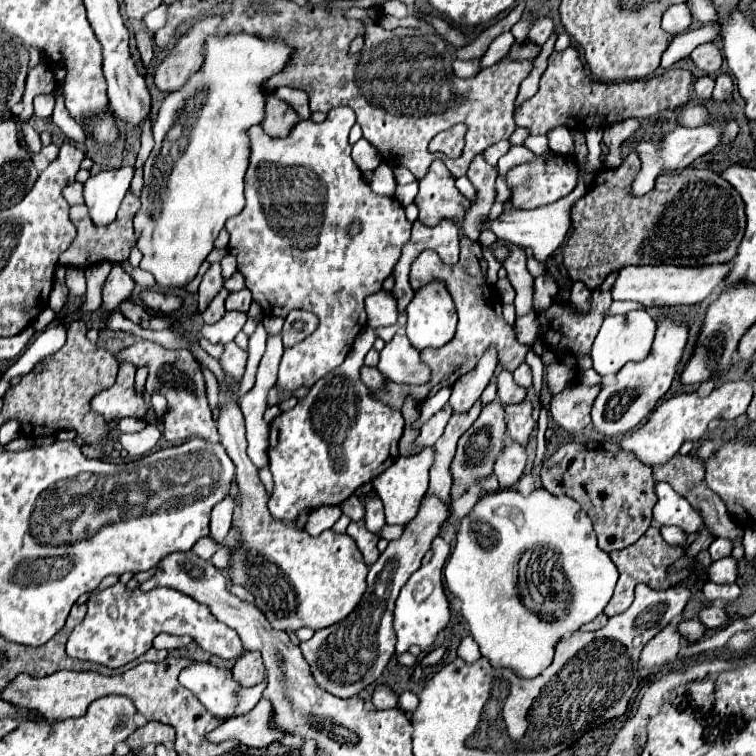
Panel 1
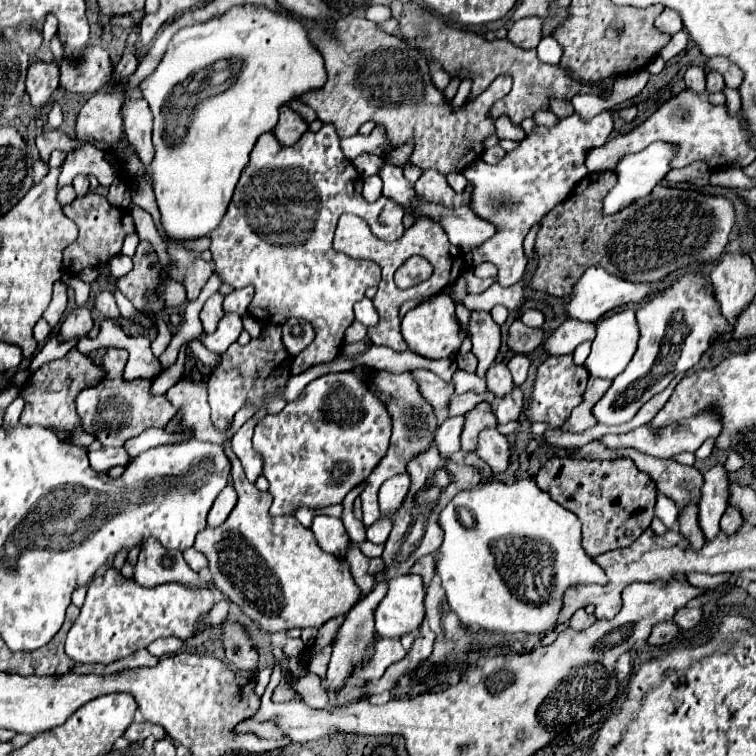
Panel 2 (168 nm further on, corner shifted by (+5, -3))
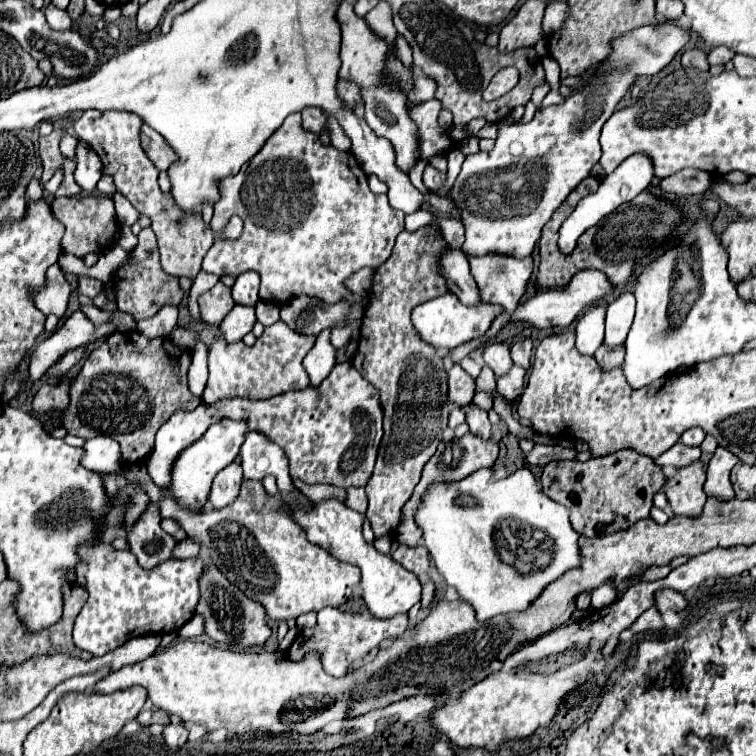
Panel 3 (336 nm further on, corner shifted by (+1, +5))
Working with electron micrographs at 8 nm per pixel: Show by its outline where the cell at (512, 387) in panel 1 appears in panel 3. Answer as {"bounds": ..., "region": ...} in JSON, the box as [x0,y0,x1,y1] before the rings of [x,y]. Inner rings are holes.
{"bounds":[483,342,513,376],"region":[[[503,342],[487,344],[485,350],[483,350],[483,360],[495,372],[495,376],[501,376],[501,374],[509,372],[509,368],[513,366],[511,354],[509,354],[509,346],[503,344]]]}

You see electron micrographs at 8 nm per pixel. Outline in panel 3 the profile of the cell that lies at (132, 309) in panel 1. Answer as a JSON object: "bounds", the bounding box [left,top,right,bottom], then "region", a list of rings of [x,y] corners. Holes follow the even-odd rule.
{"bounds":[79,276,103,298],"region":[[[79,276],[79,292],[89,296],[89,298],[95,298],[97,292],[103,288],[101,282],[97,282],[95,278],[89,278],[89,276]]]}

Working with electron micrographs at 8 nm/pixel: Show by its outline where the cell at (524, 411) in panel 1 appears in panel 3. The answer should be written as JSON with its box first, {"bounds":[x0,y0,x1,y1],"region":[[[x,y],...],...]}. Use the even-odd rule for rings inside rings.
{"bounds":[497,366,525,402],"region":[[[513,366],[511,372],[507,372],[505,376],[497,376],[497,392],[509,402],[515,402],[523,392],[523,378],[525,370]]]}

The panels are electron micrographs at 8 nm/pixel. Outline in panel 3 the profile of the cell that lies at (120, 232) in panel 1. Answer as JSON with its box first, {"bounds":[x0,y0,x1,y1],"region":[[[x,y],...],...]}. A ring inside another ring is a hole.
{"bounds":[51,196,117,258],"region":[[[83,196],[83,198],[55,198],[51,204],[53,216],[65,226],[61,248],[65,254],[83,258],[89,252],[103,252],[115,244],[117,224],[115,224],[115,206],[109,196]]]}

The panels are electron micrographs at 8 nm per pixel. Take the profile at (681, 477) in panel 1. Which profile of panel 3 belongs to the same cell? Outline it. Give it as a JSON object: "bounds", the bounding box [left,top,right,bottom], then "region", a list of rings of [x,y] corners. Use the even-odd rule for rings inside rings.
{"bounds":[525,444,577,466],"region":[[[535,444],[531,452],[525,454],[525,462],[531,466],[545,466],[553,460],[569,460],[575,458],[577,450],[573,448],[563,448],[563,446],[545,446],[545,444]]]}

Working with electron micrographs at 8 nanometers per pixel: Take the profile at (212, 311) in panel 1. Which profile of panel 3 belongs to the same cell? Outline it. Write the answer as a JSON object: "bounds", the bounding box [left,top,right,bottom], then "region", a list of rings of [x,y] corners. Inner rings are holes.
{"bounds":[197,282,235,324],"region":[[[217,282],[211,290],[203,292],[197,302],[201,308],[201,320],[207,324],[221,324],[235,306],[231,298],[231,288],[227,288],[223,282]]]}

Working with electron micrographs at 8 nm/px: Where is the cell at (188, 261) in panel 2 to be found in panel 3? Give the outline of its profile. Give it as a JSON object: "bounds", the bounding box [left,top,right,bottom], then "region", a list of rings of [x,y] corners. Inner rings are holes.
{"bounds":[75,110,243,278],"region":[[[87,110],[75,122],[77,138],[91,144],[91,148],[99,154],[103,162],[103,174],[115,180],[117,190],[145,216],[151,218],[151,228],[159,242],[161,268],[171,276],[187,276],[195,278],[201,270],[201,260],[217,237],[230,240],[237,239],[243,232],[243,221],[239,216],[231,216],[224,230],[216,234],[211,227],[205,225],[201,214],[189,214],[181,210],[171,194],[161,192],[157,184],[157,168],[147,158],[141,148],[141,118],[131,112],[99,112]]]}

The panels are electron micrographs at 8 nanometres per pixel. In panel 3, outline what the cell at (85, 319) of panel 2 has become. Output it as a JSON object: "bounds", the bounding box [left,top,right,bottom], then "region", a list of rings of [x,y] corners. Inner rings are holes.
{"bounds":[29,310,115,380],"region":[[[79,310],[73,312],[57,332],[53,332],[47,340],[43,340],[35,346],[35,350],[29,358],[29,376],[33,380],[39,380],[69,350],[93,344],[114,332],[115,328],[111,323],[95,326]]]}

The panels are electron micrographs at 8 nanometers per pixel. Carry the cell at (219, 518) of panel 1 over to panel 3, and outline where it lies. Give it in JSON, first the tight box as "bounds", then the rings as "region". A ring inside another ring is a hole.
{"bounds":[209,460,243,508],"region":[[[233,460],[233,464],[229,464],[229,468],[223,468],[215,480],[213,480],[213,488],[209,492],[209,502],[215,508],[223,508],[229,502],[233,502],[239,496],[239,486],[243,482],[243,472],[241,472],[241,460]]]}

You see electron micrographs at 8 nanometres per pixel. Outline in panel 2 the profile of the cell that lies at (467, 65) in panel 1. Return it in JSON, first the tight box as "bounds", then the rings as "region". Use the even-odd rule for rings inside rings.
{"bounds":[429,62,451,90],"region":[[[431,62],[429,70],[431,70],[433,84],[435,84],[439,90],[445,90],[445,86],[447,86],[447,84],[449,84],[449,80],[451,80],[449,72],[445,72],[445,68],[441,68],[441,64],[437,64],[437,62]]]}

